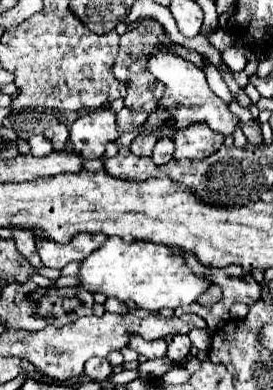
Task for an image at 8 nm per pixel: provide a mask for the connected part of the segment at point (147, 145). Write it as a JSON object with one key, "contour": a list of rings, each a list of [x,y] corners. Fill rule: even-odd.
{"contour":[[[147,133],[147,135],[137,135],[137,137],[133,139],[133,143],[129,145],[129,149],[131,149],[131,153],[135,153],[135,155],[151,157],[155,143],[157,143],[157,137],[155,137],[153,133]]]}

